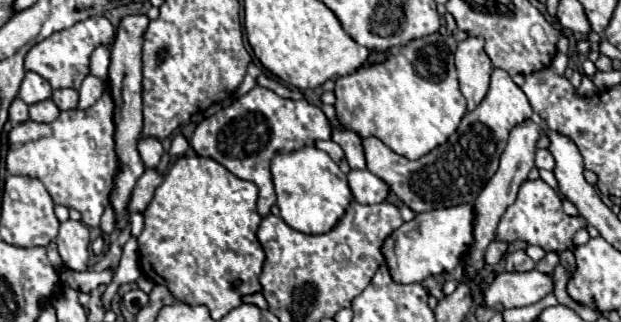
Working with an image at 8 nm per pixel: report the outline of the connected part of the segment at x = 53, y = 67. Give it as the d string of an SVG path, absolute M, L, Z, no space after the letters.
M89 17L89 21L79 21L69 29L57 31L51 37L43 39L41 43L33 45L33 49L29 49L25 57L25 69L39 73L43 79L49 81L53 89L61 89L61 87L79 89L81 81L89 73L89 53L93 53L97 45L109 47L113 37L115 37L115 27L107 17Z

